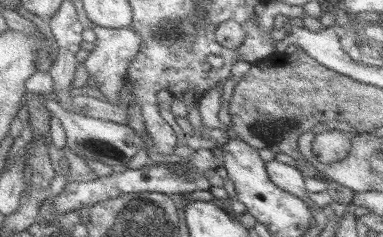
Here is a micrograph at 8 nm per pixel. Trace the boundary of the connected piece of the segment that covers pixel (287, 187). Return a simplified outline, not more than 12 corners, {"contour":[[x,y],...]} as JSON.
{"contour":[[264,162],[269,180],[299,198],[310,212],[318,208],[307,198],[304,178],[297,168]]}

